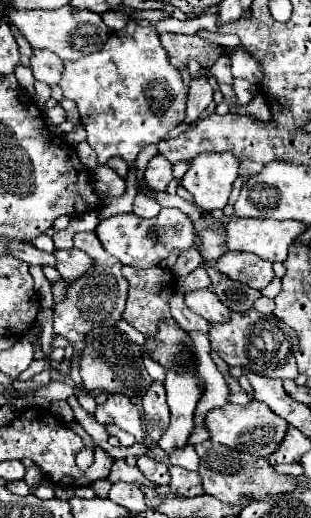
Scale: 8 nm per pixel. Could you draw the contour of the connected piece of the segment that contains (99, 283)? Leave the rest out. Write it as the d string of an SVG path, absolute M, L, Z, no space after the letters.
M81 232L75 234L75 248L87 252L93 260L93 268L83 274L83 278L77 278L75 282L71 282L71 286L67 288L67 294L63 298L63 302L55 304L55 334L67 338L71 342L71 346L75 348L75 352L81 356L83 354L83 344L85 344L85 336L99 326L113 326L121 320L121 314L125 310L125 300L127 300L127 280L121 274L121 262L107 254L103 250L103 244L99 242L95 232Z

